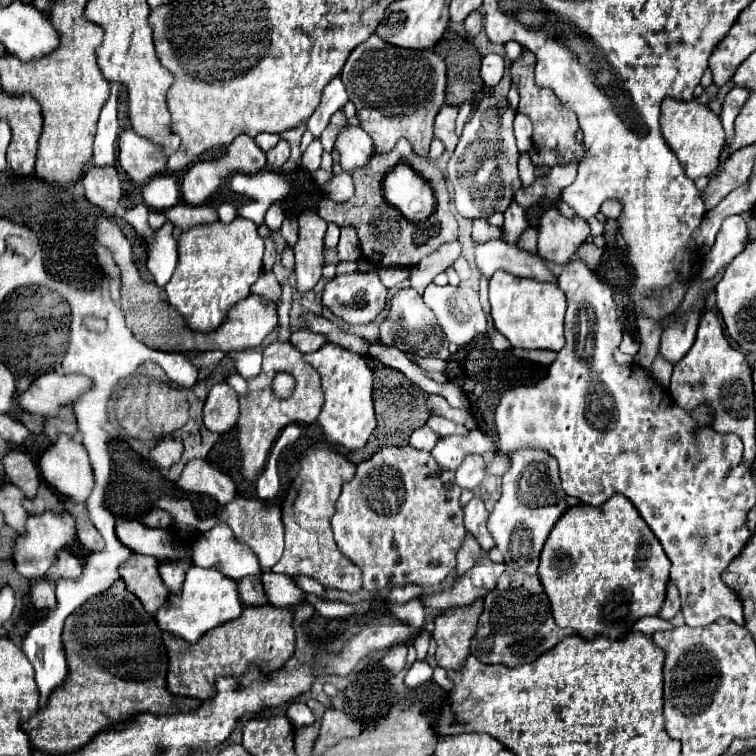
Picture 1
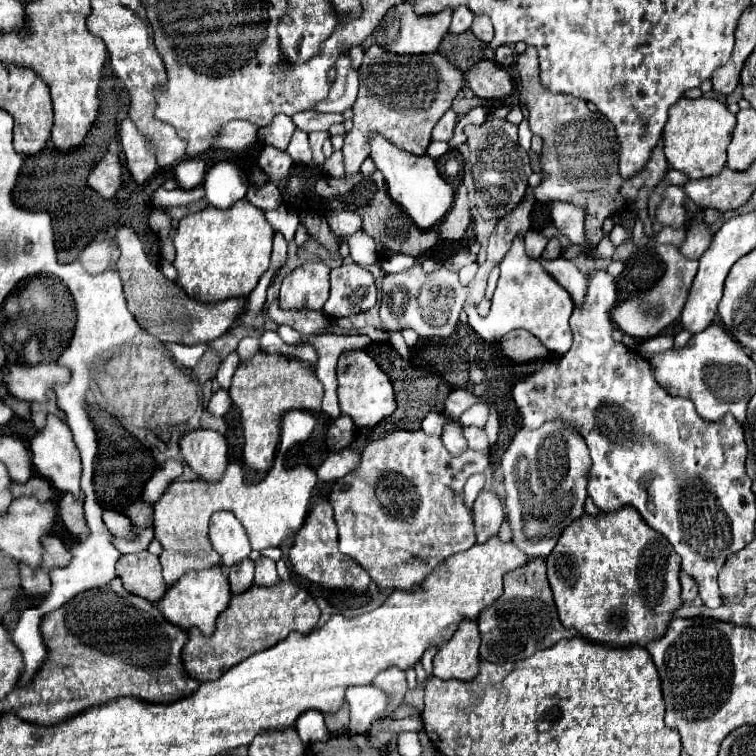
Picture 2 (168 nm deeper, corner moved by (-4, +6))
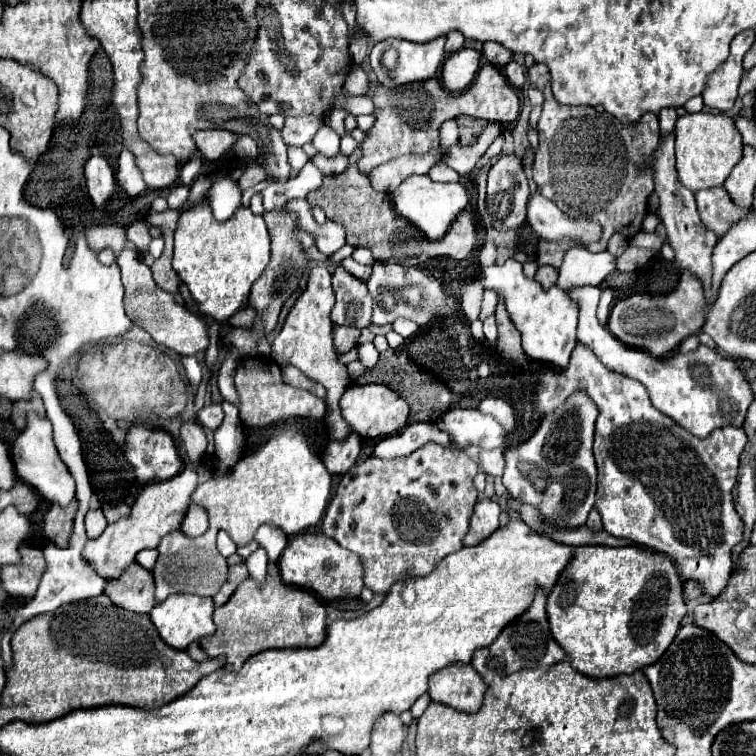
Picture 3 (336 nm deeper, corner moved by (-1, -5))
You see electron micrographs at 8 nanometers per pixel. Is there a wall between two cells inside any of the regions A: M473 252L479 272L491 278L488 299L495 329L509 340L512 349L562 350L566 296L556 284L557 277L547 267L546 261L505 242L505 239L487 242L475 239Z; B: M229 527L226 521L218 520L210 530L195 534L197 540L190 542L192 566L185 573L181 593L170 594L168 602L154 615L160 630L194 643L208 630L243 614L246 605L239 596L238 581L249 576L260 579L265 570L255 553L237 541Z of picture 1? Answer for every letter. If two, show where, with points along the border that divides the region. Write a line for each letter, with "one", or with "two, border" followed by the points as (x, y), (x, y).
A: two, border (490, 277), (496, 271), (504, 270), (513, 275), (533, 277), (538, 280), (555, 283)
B: two, border (192, 565), (196, 564), (203, 567), (215, 566), (227, 576), (238, 580)

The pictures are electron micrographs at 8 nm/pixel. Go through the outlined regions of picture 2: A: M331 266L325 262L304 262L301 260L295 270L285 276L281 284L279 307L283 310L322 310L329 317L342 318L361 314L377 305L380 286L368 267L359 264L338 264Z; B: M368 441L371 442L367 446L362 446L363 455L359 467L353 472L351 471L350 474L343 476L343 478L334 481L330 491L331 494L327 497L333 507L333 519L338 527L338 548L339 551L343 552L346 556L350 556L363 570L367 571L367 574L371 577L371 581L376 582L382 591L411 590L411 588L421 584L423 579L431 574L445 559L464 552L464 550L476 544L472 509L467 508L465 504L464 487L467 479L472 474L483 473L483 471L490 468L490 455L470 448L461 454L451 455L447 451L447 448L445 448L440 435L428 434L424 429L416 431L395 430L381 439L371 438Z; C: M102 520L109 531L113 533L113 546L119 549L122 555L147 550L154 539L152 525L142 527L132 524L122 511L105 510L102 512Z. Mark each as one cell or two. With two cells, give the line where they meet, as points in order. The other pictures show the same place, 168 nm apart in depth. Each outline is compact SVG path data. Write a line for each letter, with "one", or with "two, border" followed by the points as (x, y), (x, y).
A: two, border (332, 266), (329, 271), (329, 294), (322, 306), (323, 308)
B: one
C: two, border (132, 524), (129, 535), (120, 536), (113, 534)

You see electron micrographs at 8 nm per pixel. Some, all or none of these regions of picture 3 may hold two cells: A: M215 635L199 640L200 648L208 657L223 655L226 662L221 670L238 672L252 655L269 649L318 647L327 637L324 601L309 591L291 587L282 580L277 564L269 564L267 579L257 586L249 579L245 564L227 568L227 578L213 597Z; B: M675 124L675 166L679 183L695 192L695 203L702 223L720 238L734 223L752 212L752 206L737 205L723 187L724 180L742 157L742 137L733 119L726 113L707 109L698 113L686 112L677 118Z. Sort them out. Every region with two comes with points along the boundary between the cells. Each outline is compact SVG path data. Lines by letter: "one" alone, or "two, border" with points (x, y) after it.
A: two, border (248, 579), (246, 578), (225, 602), (215, 607)
B: two, border (722, 186), (711, 186), (695, 192)

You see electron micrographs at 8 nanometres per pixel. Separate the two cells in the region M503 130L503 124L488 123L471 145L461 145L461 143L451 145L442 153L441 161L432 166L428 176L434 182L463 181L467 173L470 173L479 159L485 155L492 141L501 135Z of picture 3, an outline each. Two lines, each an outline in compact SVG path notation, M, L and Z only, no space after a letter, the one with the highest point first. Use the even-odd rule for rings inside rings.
M488 123L482 133L476 137L474 143L471 145L461 145L461 143L451 145L447 151L442 153L441 160L463 178L466 178L467 173L474 169L479 159L485 155L489 145L498 135L503 133L503 130L503 124Z
M440 161L433 165L428 173L428 176L432 178L434 182L461 182L463 177L454 171L451 167L448 167L444 161Z

